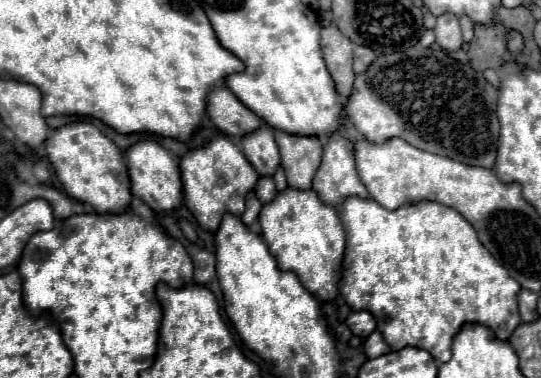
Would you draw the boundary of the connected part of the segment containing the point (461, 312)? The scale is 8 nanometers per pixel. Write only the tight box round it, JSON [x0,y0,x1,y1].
[337,196,521,362]

